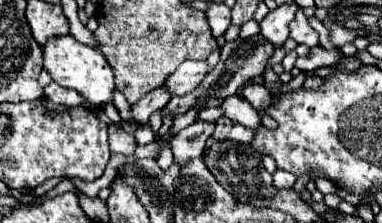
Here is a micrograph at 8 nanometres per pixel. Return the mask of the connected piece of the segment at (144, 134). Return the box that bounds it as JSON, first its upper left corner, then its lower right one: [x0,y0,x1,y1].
[134,122,154,144]

